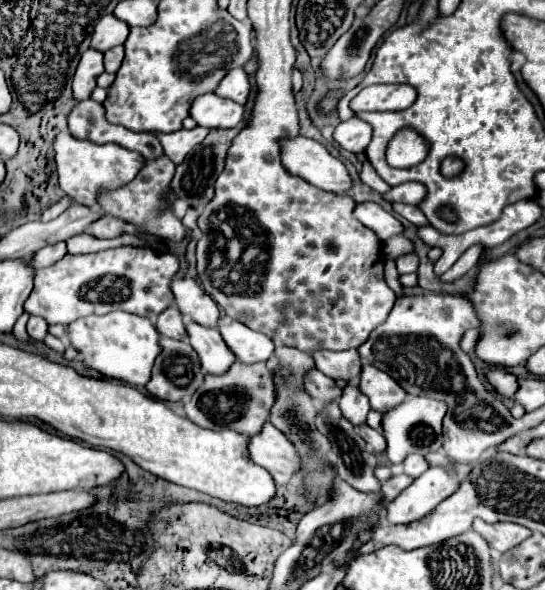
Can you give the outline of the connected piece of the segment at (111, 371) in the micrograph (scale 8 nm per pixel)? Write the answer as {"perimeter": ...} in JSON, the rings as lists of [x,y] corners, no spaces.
{"perimeter":[[[124,311],[106,313],[106,315],[90,315],[78,319],[70,325],[70,345],[76,347],[84,355],[84,363],[104,377],[114,377],[126,381],[134,387],[144,387],[150,381],[150,371],[156,357],[162,353],[160,333],[156,331],[150,319],[130,315]]]}

